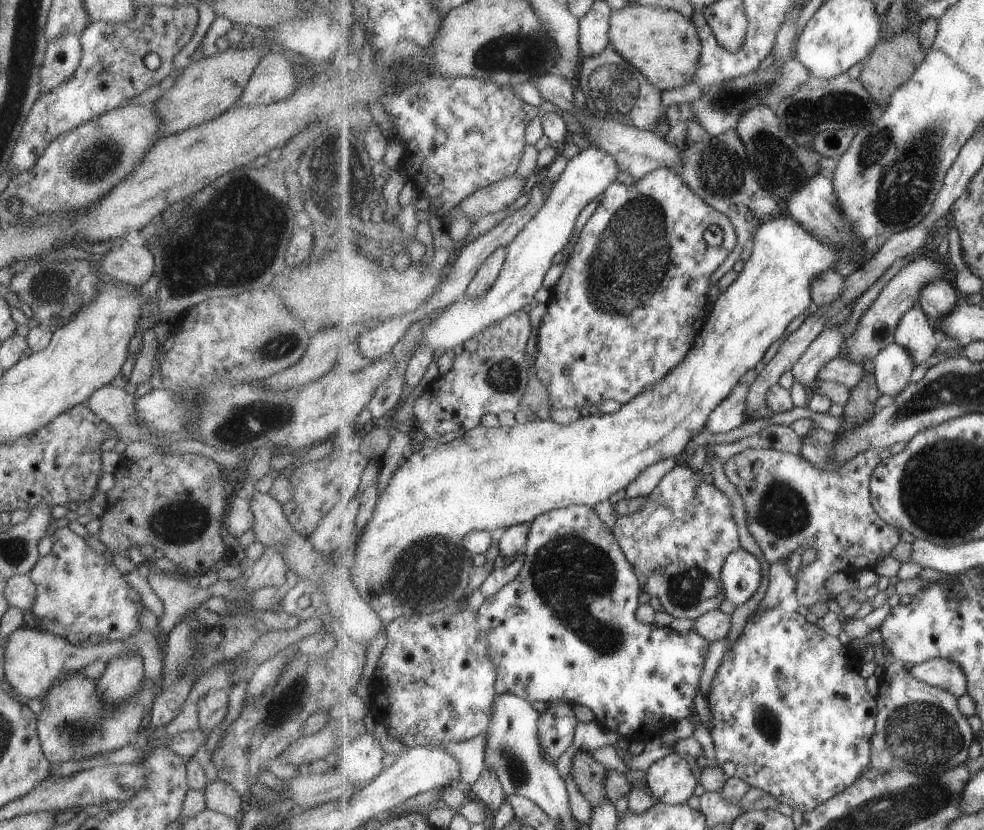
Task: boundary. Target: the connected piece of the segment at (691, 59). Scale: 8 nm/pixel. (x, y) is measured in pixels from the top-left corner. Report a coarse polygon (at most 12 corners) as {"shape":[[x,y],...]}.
{"shape":[[612,12],[614,50],[663,92],[693,83],[702,42],[679,12]]}

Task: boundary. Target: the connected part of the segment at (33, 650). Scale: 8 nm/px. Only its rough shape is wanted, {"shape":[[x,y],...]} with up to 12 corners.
{"shape":[[21,626],[4,645],[4,686],[43,699],[99,660],[136,655],[144,679],[162,676],[163,652],[146,628],[130,638],[71,645]]}

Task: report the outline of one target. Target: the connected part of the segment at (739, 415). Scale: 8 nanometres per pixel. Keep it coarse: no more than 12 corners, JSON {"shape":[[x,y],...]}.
{"shape":[[751,384],[737,385],[711,412],[705,431],[719,434],[746,421]]}

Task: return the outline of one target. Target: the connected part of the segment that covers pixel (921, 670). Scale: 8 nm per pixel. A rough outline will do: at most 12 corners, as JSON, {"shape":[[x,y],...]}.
{"shape":[[936,657],[913,665],[916,680],[951,692],[968,694],[962,667]]}

